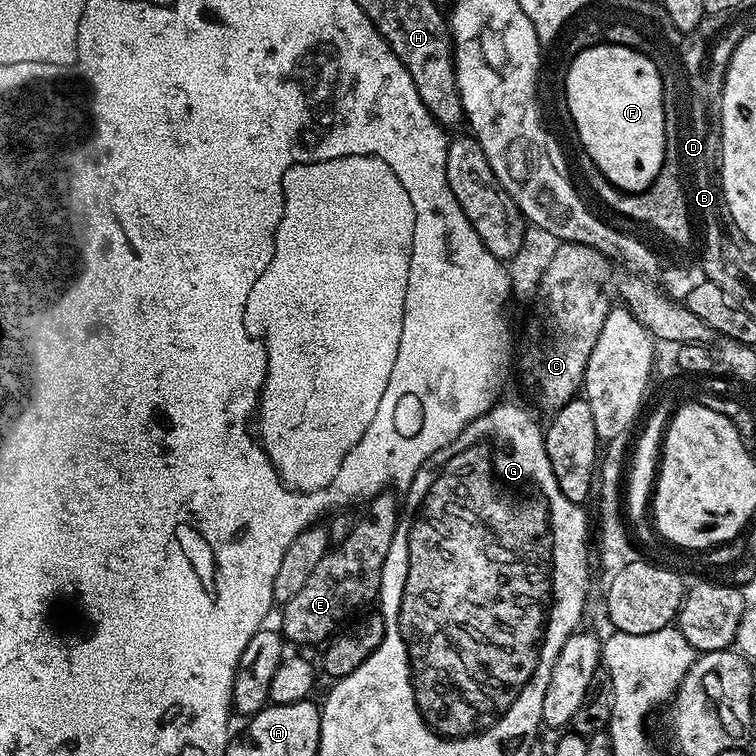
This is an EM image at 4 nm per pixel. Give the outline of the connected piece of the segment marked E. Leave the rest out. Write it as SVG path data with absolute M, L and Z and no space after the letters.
M385 490L372 497L364 521L337 548L335 545L324 555L314 574L310 574L306 586L302 586L302 590L298 590L298 594L283 605L282 635L285 641L292 643L293 640L296 646L323 645L345 621L367 609L367 604L379 597L382 566L386 562L386 554L390 554L398 523L398 500L392 494Z

